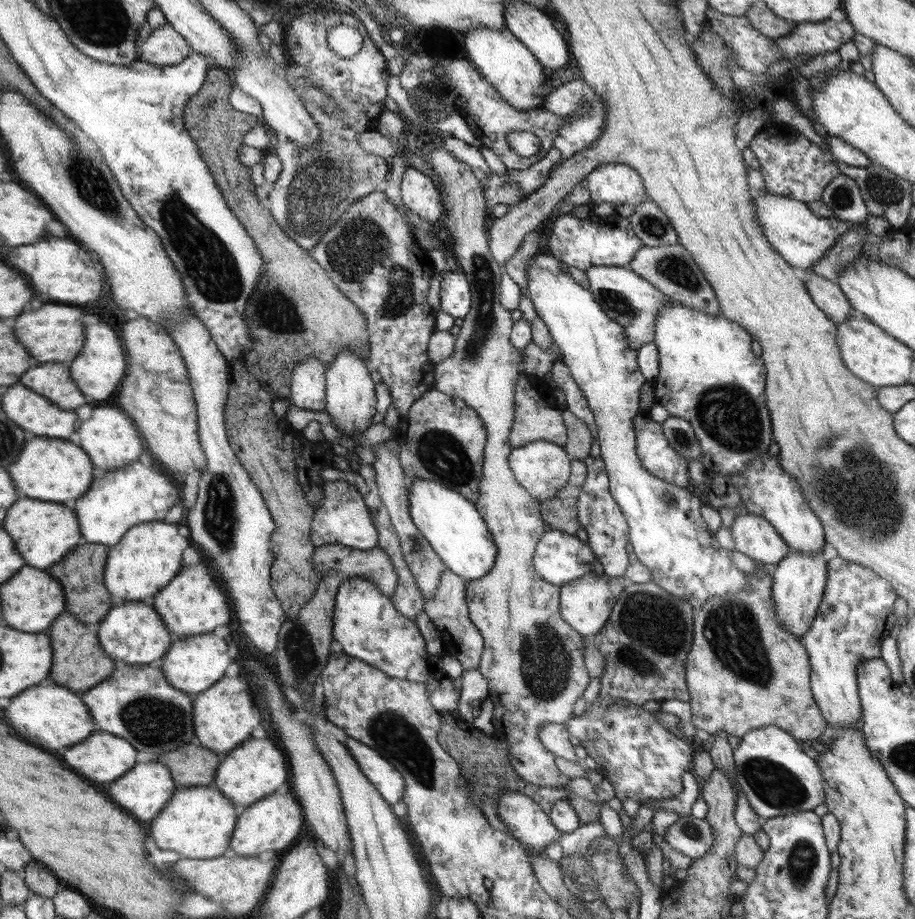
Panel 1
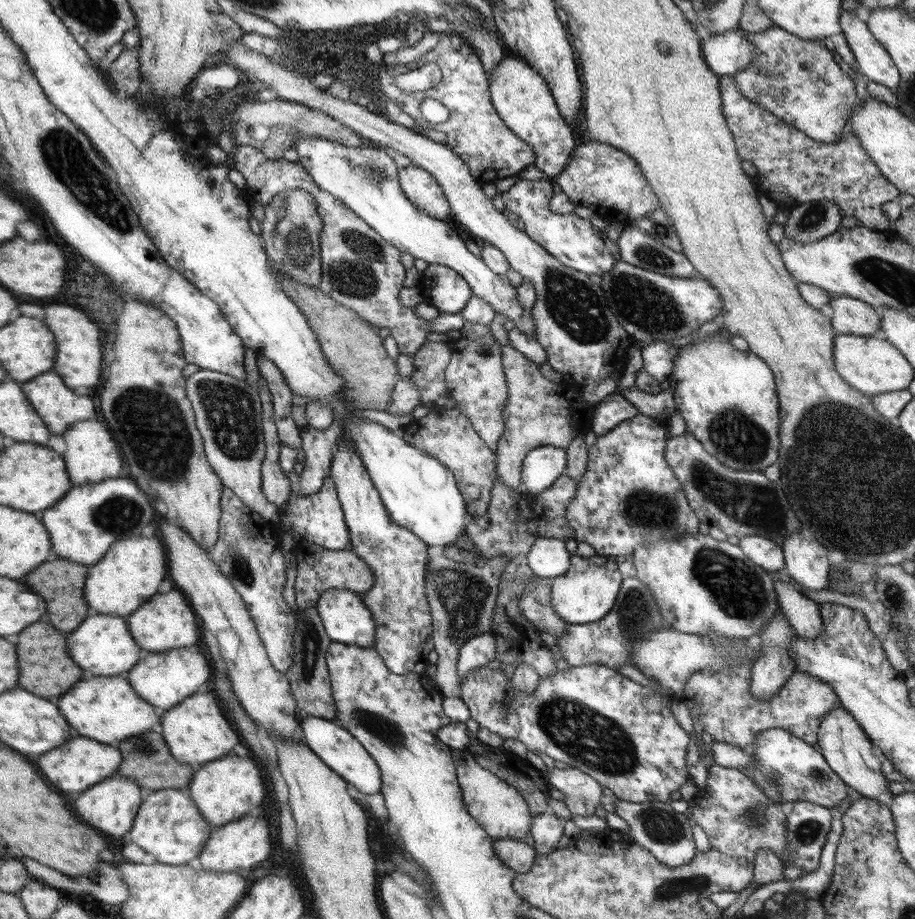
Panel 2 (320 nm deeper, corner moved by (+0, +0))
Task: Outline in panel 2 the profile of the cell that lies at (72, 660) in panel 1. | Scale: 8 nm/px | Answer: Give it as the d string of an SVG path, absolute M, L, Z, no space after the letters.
M40 620L18 633L18 663L20 666L20 688L32 691L40 698L57 699L68 689L83 680L84 671L80 669L67 651L67 634L55 629L50 623Z

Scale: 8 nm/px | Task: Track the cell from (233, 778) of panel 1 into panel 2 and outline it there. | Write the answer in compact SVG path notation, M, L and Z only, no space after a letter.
M234 754L196 767L188 789L204 821L215 829L256 808L266 796L266 778L259 762L250 760L250 756L240 758Z

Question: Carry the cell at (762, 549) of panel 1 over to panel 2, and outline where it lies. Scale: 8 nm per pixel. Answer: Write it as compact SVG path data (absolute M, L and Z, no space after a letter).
M748 535L740 537L743 554L767 572L774 573L785 569L784 552L781 545L763 536Z

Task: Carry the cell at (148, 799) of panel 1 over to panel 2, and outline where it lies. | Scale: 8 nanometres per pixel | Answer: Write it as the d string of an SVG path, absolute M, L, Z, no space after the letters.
M112 774L108 780L100 782L100 786L92 786L88 794L80 794L80 798L72 802L72 806L76 814L82 818L82 822L88 822L92 828L100 830L102 834L118 840L131 829L140 805L143 804L144 796L145 791L132 779Z

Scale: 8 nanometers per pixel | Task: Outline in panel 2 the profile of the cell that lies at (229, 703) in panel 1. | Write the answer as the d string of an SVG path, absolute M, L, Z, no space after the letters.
M212 692L196 693L161 714L159 723L162 735L170 747L171 755L178 762L199 767L222 756L229 756L232 748L241 743L238 730L232 726L226 710L222 710L220 705L219 699Z

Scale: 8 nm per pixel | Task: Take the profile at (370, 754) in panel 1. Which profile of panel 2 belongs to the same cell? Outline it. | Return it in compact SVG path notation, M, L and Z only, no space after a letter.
M306 715L299 725L303 730L301 742L310 746L332 770L336 771L336 774L347 779L348 783L352 783L354 788L364 794L371 795L381 792L383 779L379 765L351 731L328 719L318 718L316 715Z

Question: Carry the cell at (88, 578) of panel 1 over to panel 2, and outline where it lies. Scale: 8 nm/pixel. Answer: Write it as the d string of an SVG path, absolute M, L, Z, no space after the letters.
M51 557L22 580L30 591L42 597L44 603L48 604L48 610L43 614L42 620L62 633L74 632L79 628L79 624L92 614L87 600L84 599L88 569L85 565Z

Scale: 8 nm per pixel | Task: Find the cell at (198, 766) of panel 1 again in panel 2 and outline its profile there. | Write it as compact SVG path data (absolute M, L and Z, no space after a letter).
M155 731L143 732L118 742L123 762L116 770L119 776L132 779L145 792L162 789L188 789L194 777L195 766L178 762L172 755L163 735Z

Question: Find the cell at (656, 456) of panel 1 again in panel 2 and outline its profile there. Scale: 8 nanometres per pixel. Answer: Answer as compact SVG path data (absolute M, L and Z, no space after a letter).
M640 412L634 418L620 422L608 433L597 436L596 443L589 447L590 460L587 462L587 472L578 482L575 497L568 503L568 524L575 531L578 542L589 544L596 554L604 557L630 557L636 547L699 532L699 518L689 505L681 482L667 463L668 435L666 424Z

